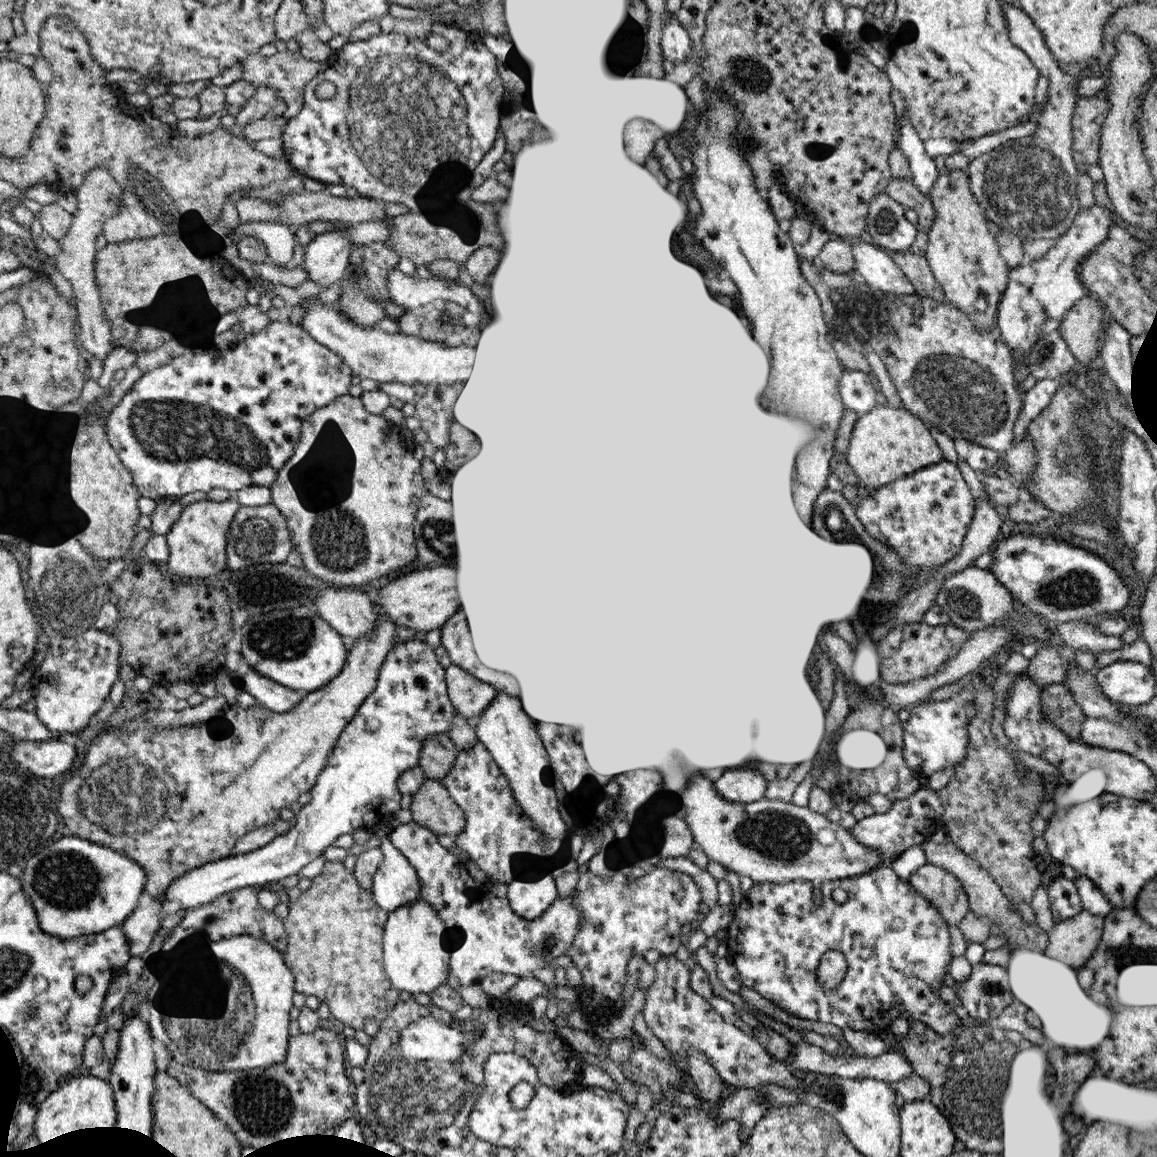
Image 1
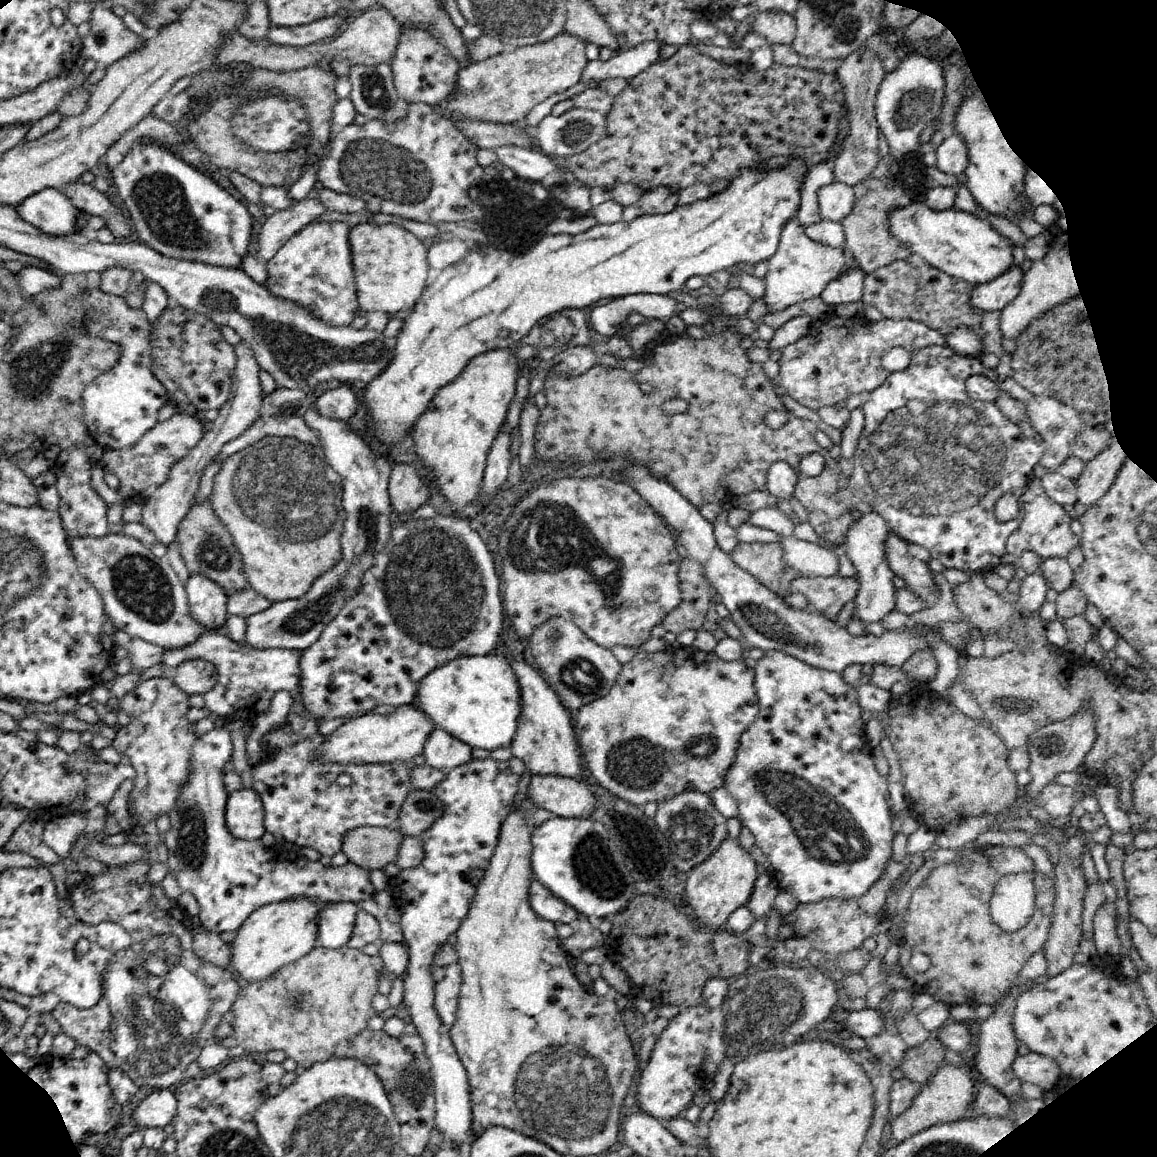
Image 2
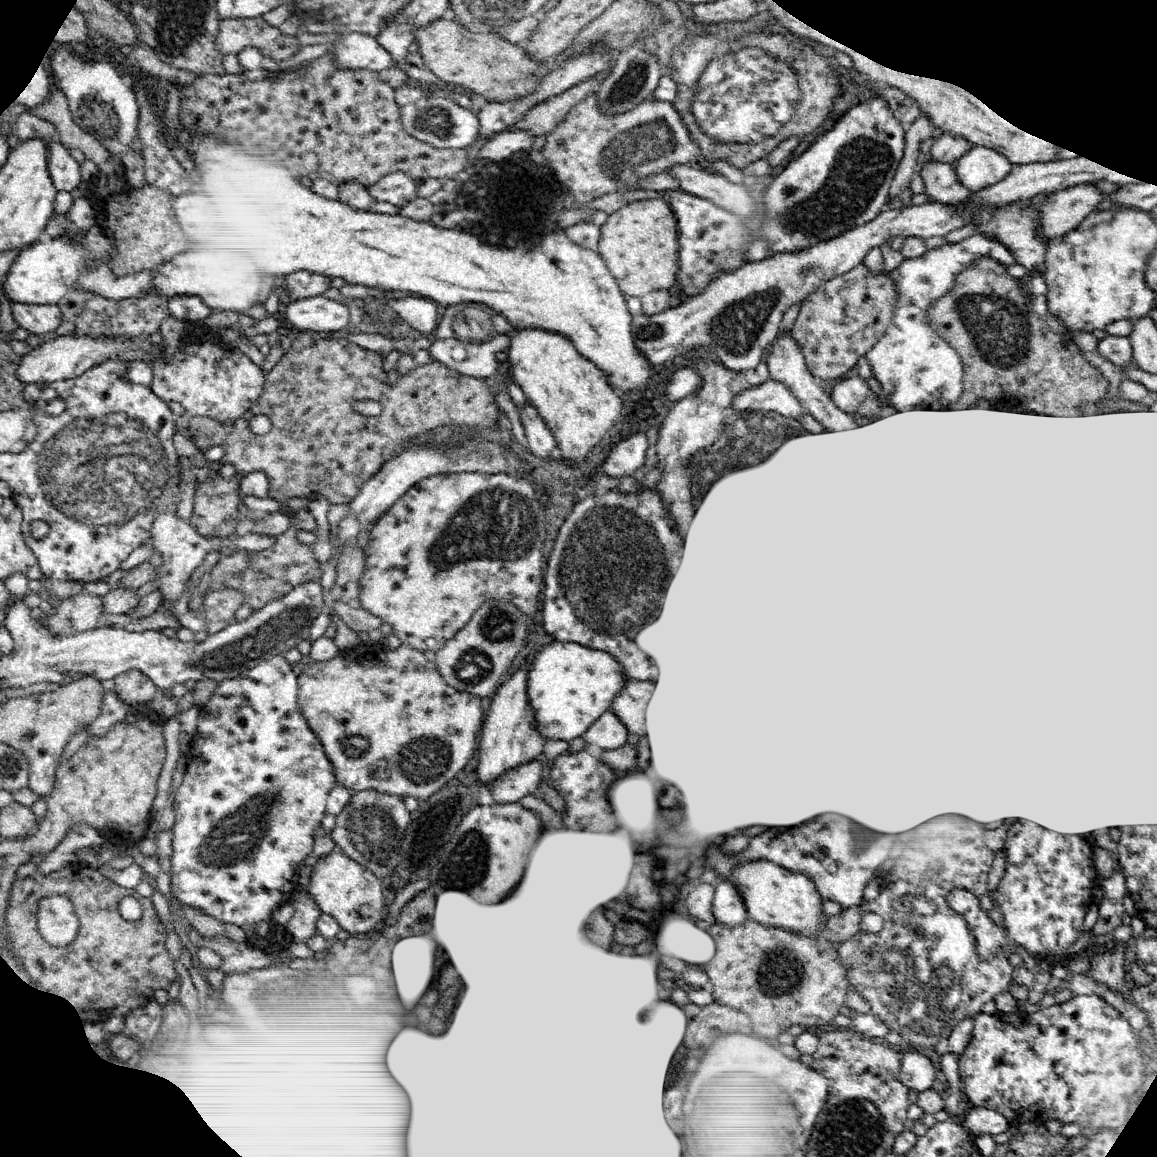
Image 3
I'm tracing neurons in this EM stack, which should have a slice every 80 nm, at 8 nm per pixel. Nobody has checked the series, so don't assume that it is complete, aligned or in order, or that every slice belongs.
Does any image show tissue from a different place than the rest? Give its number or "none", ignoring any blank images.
none

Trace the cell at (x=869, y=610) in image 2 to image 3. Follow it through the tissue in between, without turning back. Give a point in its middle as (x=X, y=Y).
(x=183, y=548)

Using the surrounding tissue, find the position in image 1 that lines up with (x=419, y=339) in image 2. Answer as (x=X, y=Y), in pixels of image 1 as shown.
(x=812, y=466)

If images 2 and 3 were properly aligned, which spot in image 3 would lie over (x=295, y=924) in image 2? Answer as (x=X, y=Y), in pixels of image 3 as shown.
(x=772, y=897)

